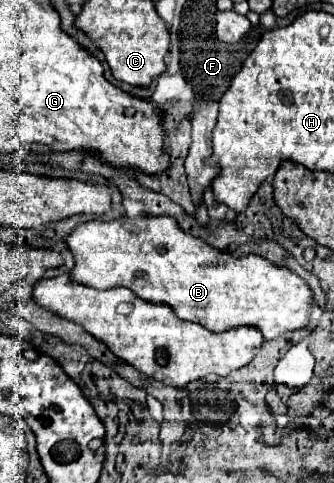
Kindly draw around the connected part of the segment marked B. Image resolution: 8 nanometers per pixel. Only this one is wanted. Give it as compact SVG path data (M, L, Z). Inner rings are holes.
M146 216L146 218L118 218L112 222L92 220L80 224L68 238L66 246L76 258L76 266L70 272L72 280L92 286L96 290L108 290L116 286L130 288L136 296L148 302L164 302L172 306L178 318L198 322L212 332L222 332L234 326L258 326L266 340L274 340L282 334L306 328L316 312L314 292L304 278L284 266L274 266L266 258L246 254L234 258L230 252L220 252L208 246L204 240L180 230L178 222L170 216Z

